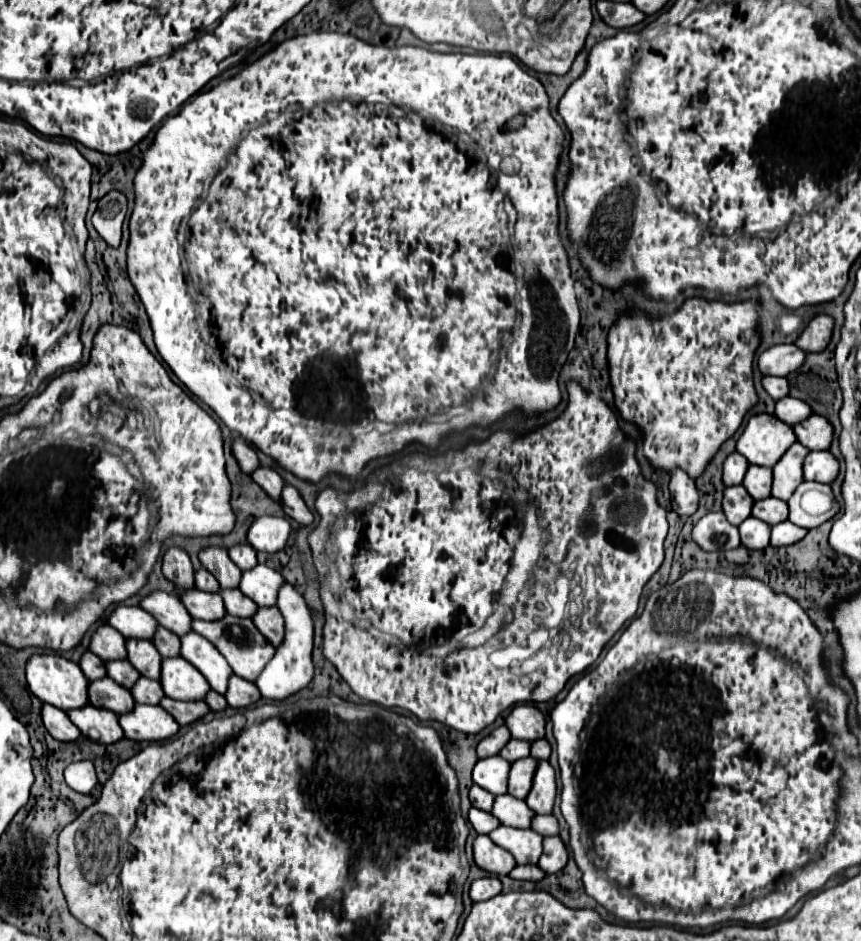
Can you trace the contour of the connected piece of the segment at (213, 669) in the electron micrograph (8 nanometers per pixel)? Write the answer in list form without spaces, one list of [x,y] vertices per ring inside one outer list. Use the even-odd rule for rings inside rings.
[[[190,631],[182,637],[182,657],[190,661],[210,683],[210,687],[218,693],[226,693],[228,677],[232,677],[232,669],[228,661],[206,641],[202,635]]]

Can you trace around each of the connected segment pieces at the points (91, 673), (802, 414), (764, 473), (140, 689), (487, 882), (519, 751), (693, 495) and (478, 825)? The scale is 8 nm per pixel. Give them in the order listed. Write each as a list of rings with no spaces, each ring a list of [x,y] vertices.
[[[86,651],[86,653],[82,655],[82,659],[80,659],[80,669],[82,669],[84,675],[88,677],[88,681],[96,681],[96,679],[106,677],[106,663],[104,663],[98,655],[94,655],[94,653],[90,653],[90,651]]]
[[[784,397],[784,399],[776,401],[776,417],[784,423],[796,425],[810,415],[812,415],[812,409],[804,401],[798,401],[794,397]]]
[[[750,465],[750,469],[748,469],[742,485],[758,501],[758,499],[770,497],[770,481],[772,481],[772,473],[770,473],[768,467]]]
[[[140,677],[136,681],[136,685],[130,689],[136,703],[148,703],[148,705],[158,705],[160,699],[164,697],[162,693],[162,685],[158,685],[158,681],[154,679],[146,679],[146,677]]]
[[[498,877],[476,879],[470,887],[470,899],[472,901],[486,901],[486,899],[492,899],[494,895],[498,895],[500,891],[502,891],[502,883],[498,881]]]
[[[510,739],[510,741],[506,743],[506,747],[500,751],[500,755],[502,755],[506,761],[514,763],[514,761],[530,755],[530,743],[528,743],[528,741],[520,741],[520,739]]]
[[[678,469],[672,475],[670,481],[670,493],[672,493],[672,509],[680,515],[680,517],[690,517],[696,509],[698,509],[698,491],[694,481],[690,481],[690,477]]]
[[[472,807],[472,809],[470,809],[468,819],[470,819],[472,827],[474,827],[480,835],[488,835],[494,827],[500,827],[500,821],[498,821],[492,813],[480,811],[480,809],[476,809],[476,807]]]

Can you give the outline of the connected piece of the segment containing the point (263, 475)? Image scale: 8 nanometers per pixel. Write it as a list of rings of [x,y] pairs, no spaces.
[[[258,467],[254,473],[252,473],[252,479],[274,499],[274,501],[280,501],[282,497],[282,489],[284,489],[284,481],[282,477],[268,469],[268,467]]]

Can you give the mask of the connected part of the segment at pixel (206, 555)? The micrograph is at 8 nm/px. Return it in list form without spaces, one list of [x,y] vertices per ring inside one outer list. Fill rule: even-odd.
[[[210,547],[200,551],[202,565],[218,579],[220,589],[236,589],[238,581],[242,579],[242,571],[230,561],[226,549]]]

